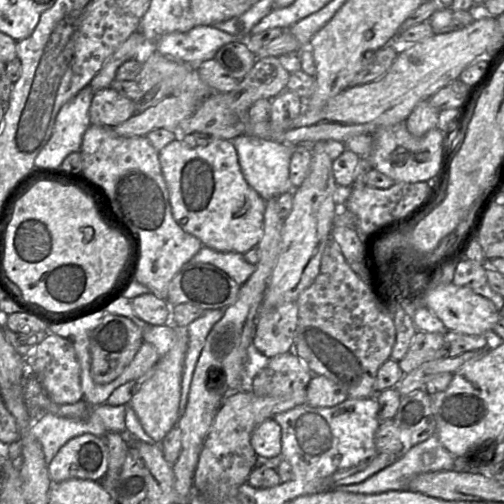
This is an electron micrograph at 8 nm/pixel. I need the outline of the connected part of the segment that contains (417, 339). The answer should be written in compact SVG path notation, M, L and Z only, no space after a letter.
M417 331L407 354L398 363L406 375L425 362L445 356L446 343L444 333Z

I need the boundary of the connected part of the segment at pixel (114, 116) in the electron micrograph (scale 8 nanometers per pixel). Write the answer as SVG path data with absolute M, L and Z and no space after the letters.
M112 88L95 92L89 118L93 125L114 128L136 113L136 104Z

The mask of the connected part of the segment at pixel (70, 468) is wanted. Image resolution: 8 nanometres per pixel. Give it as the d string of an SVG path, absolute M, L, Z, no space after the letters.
M85 433L66 442L48 464L53 483L69 479L100 481L108 470L108 451L101 437Z

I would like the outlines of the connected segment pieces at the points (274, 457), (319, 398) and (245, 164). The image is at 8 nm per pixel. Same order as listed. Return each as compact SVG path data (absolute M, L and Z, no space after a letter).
M270 418L253 431L250 444L261 461L276 462L281 458L281 428Z
M313 375L306 387L306 403L312 407L333 407L348 399L346 390L332 380Z
M245 133L233 139L232 142L237 151L244 179L265 201L277 198L286 192L294 194L296 187L293 186L289 178L289 166L294 146Z

